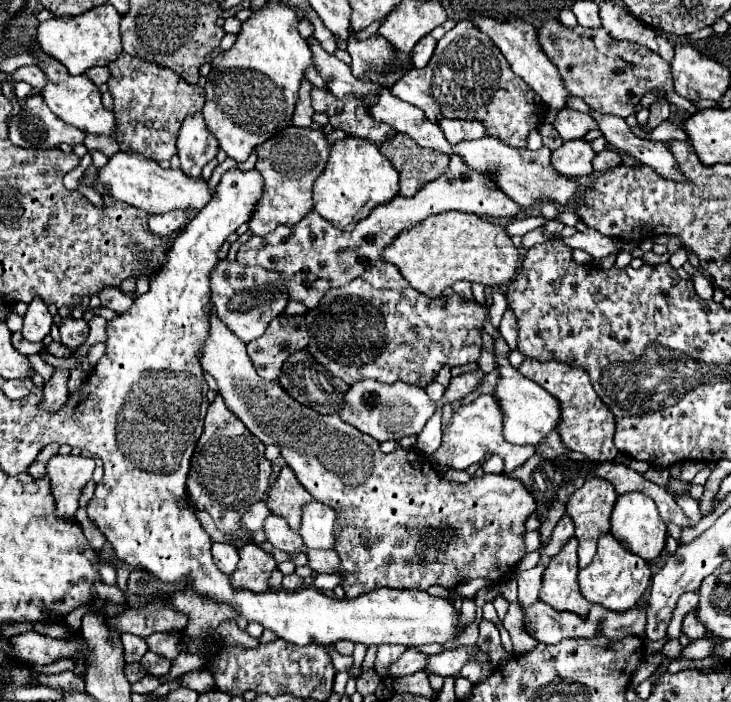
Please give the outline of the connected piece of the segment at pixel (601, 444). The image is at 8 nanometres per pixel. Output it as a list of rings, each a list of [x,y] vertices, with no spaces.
[[[526,358],[518,368],[526,378],[534,380],[542,388],[546,388],[556,400],[560,400],[560,420],[556,432],[560,434],[560,440],[564,446],[568,446],[574,452],[584,454],[592,462],[604,462],[614,460],[618,454],[614,446],[614,416],[604,406],[604,402],[594,392],[588,372],[584,368],[574,368],[562,362],[538,362],[532,358]]]

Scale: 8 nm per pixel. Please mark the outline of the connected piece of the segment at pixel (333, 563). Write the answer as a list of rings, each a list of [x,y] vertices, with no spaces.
[[[306,550],[306,556],[308,556],[308,566],[316,572],[326,572],[326,574],[332,574],[338,570],[338,556],[336,552],[332,550]]]

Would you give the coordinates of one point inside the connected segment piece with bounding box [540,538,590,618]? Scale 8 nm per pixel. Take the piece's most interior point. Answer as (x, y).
(560, 589)

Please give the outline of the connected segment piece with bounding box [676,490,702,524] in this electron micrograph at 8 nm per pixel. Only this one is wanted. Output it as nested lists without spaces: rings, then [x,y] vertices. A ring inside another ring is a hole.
[[[684,490],[676,496],[676,502],[678,502],[678,506],[684,510],[684,514],[690,518],[690,524],[696,524],[696,522],[700,522],[700,518],[702,518],[702,514],[700,514],[700,510],[698,510],[698,500],[694,500],[692,496],[690,496],[689,491]]]

